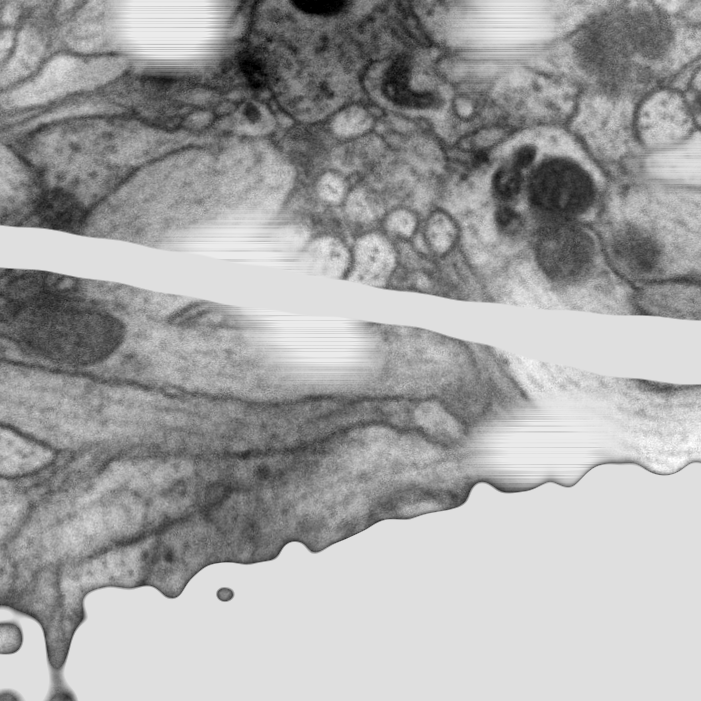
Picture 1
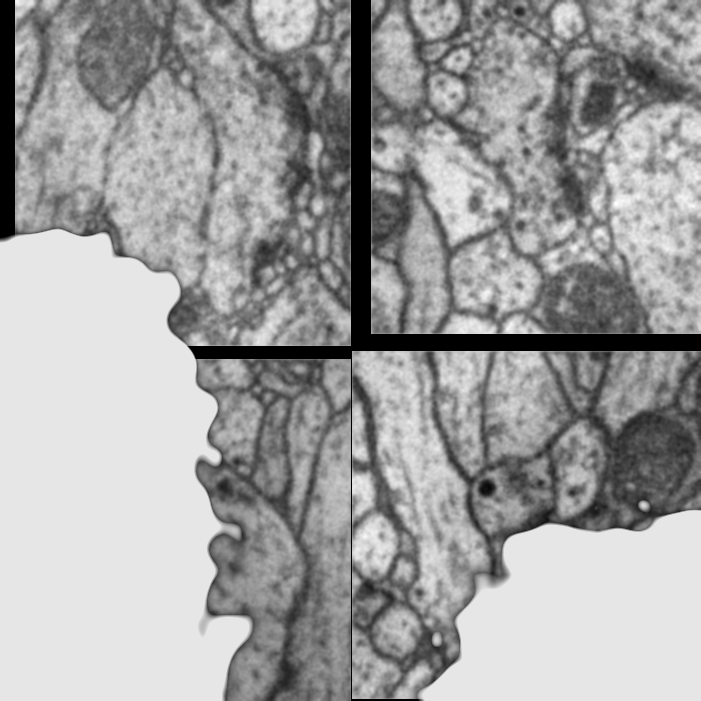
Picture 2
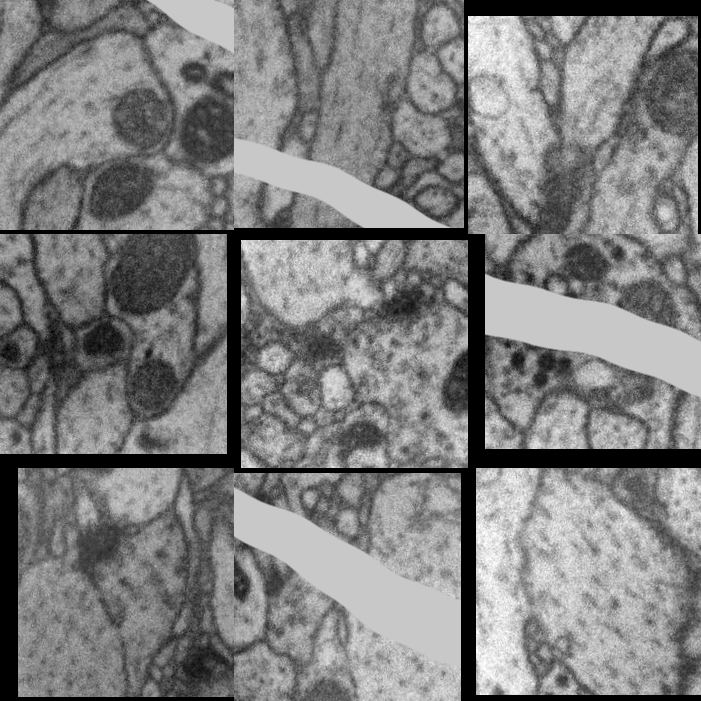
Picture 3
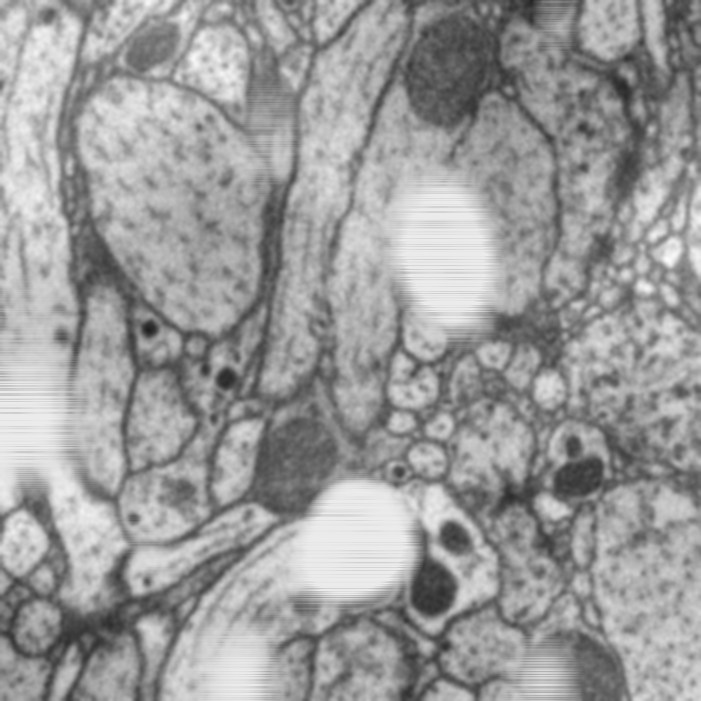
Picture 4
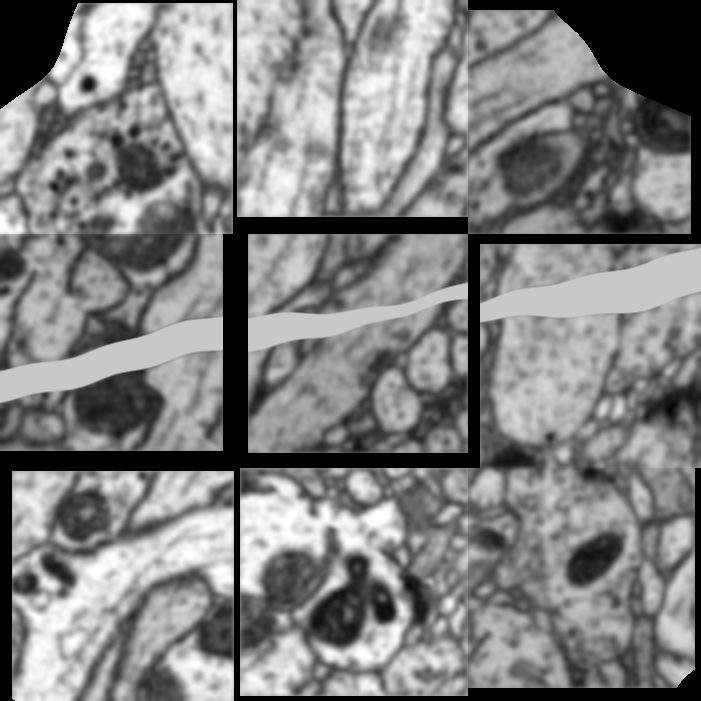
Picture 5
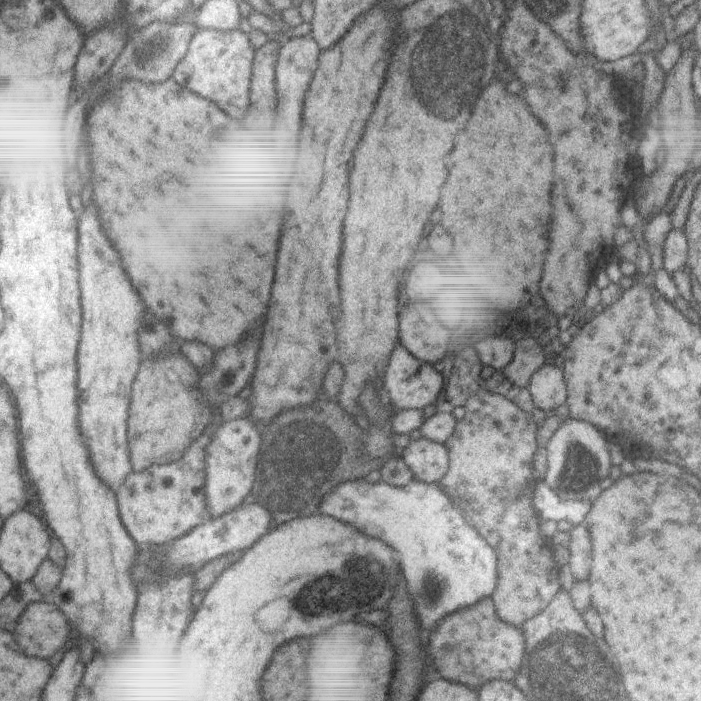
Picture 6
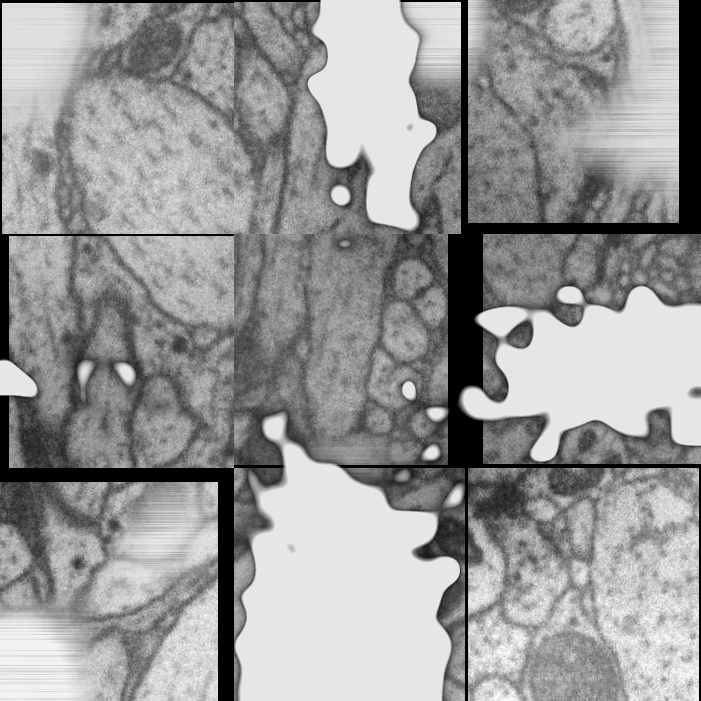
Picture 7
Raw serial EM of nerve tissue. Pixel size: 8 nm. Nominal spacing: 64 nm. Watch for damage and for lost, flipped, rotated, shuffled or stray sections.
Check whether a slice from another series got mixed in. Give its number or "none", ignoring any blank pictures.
none

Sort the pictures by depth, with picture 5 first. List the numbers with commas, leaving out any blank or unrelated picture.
5, 3, 1, 7, 4, 6, 2

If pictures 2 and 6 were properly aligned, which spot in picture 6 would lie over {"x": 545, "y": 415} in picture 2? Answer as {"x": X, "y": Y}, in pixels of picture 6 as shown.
{"x": 193, "y": 418}

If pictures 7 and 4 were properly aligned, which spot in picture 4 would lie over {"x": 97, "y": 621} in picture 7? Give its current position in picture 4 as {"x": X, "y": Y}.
{"x": 114, "y": 607}

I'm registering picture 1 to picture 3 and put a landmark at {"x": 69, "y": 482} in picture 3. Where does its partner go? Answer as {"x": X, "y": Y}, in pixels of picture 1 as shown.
{"x": 5, "y": 287}

